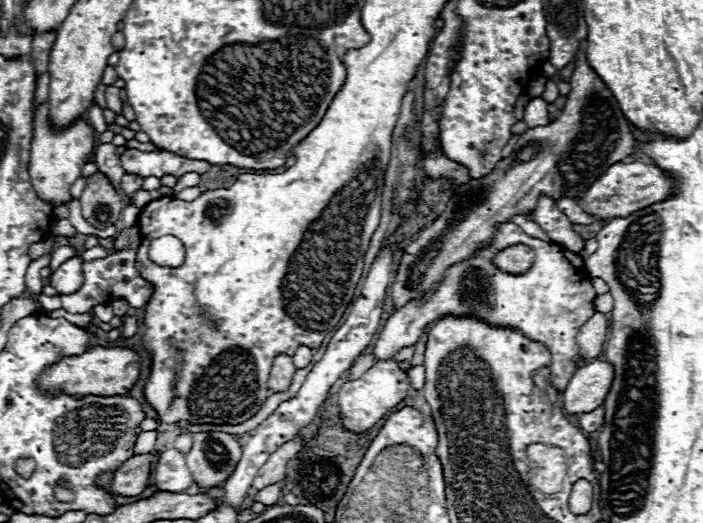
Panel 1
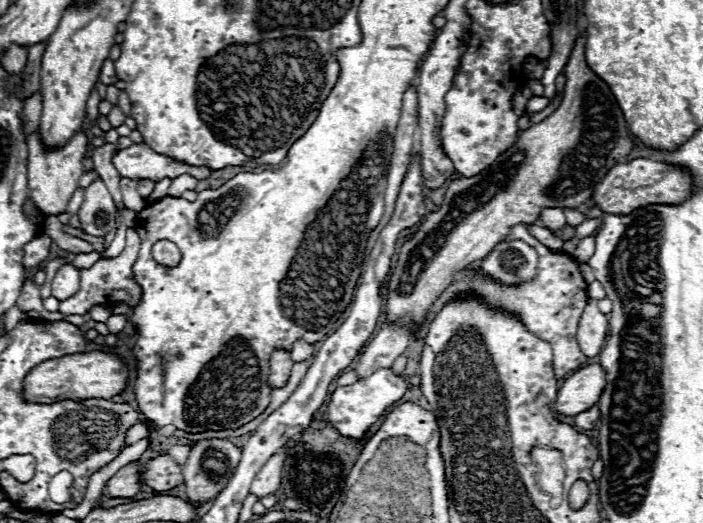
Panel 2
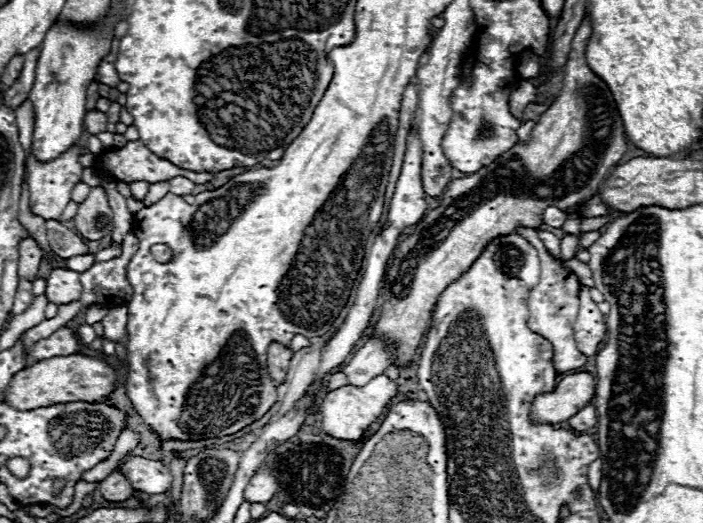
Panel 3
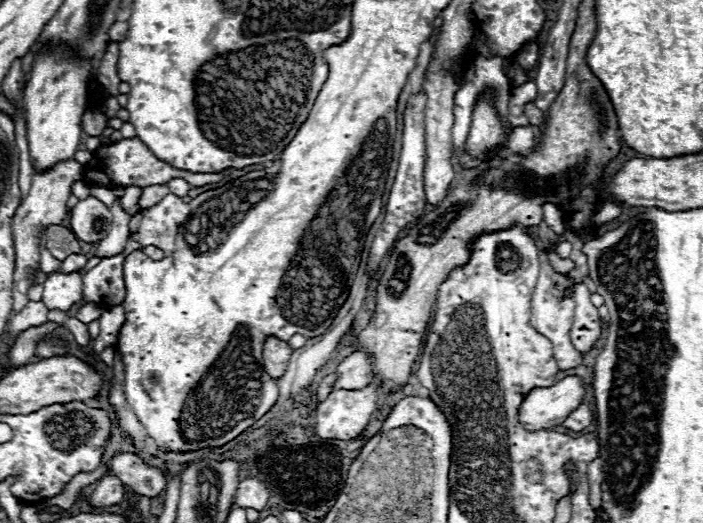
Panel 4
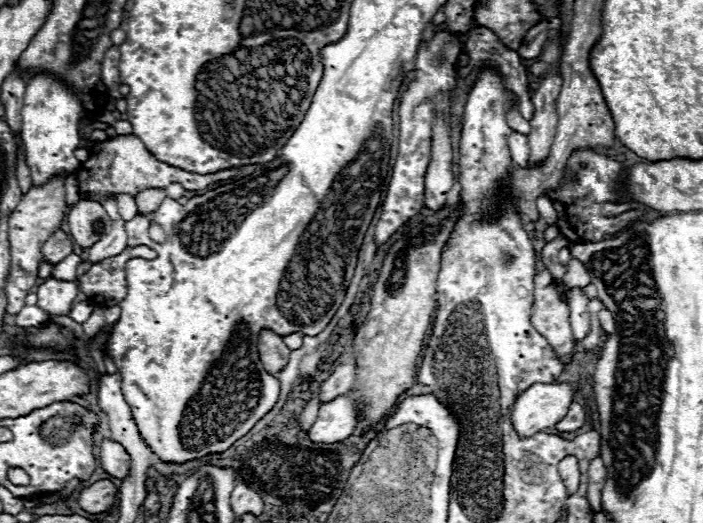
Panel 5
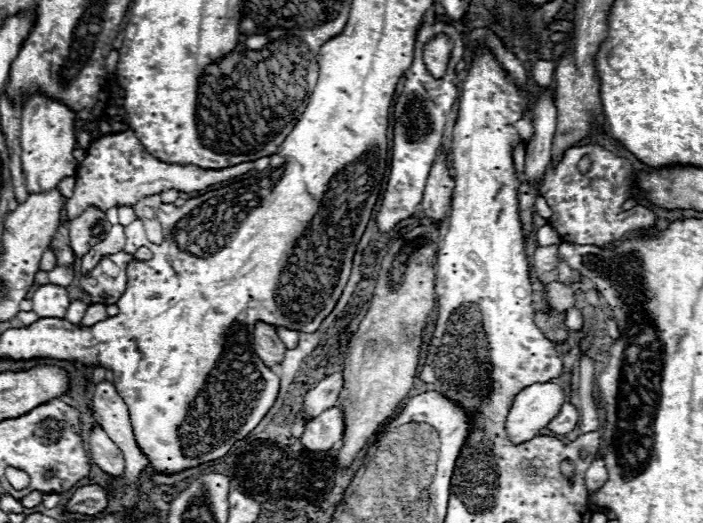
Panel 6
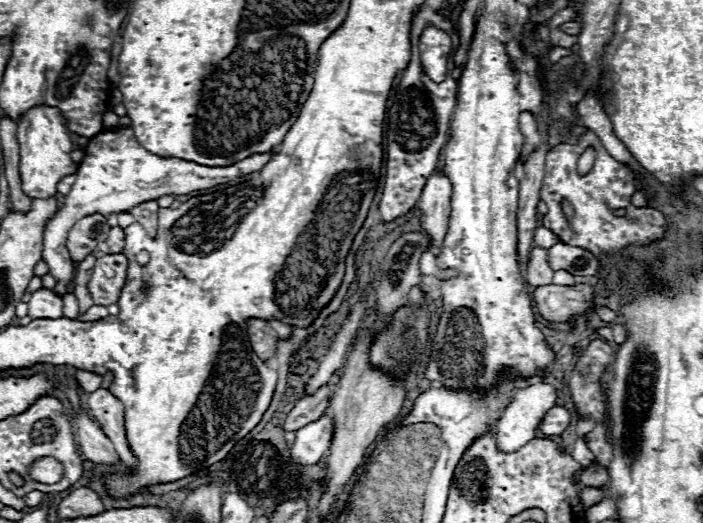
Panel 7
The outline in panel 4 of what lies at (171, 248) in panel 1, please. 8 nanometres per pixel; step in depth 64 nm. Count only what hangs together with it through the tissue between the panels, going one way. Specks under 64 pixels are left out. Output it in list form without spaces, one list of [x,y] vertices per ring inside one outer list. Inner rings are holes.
[[[132,238],[126,242],[126,248],[122,254],[116,254],[112,258],[104,258],[100,264],[90,268],[84,276],[84,300],[86,302],[96,302],[96,304],[106,304],[106,306],[116,306],[122,304],[126,298],[126,284],[124,284],[124,260],[128,254],[134,250],[142,250],[148,254],[152,260],[162,260],[164,252],[156,246],[146,246],[142,248],[138,242]]]

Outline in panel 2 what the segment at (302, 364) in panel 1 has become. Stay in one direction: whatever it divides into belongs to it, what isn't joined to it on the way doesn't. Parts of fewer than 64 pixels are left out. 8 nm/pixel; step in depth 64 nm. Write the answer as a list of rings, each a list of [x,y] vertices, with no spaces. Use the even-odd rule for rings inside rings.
[[[296,340],[294,342],[294,348],[292,348],[292,360],[294,362],[302,362],[302,360],[308,360],[312,354],[314,354],[314,346],[312,344],[308,344],[308,342],[304,342],[304,340]]]

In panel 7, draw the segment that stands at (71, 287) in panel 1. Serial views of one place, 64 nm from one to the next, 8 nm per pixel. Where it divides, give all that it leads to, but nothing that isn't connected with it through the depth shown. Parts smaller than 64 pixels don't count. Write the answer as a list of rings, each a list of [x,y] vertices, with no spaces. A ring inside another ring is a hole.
[[[48,288],[36,290],[28,302],[28,314],[34,320],[36,318],[62,318],[64,316],[62,310],[64,310],[62,296]]]

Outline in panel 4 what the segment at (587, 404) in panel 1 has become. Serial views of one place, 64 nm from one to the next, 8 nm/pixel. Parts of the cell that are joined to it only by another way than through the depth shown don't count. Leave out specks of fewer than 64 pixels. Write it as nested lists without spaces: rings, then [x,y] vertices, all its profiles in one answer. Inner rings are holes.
[[[566,376],[550,388],[534,388],[522,402],[520,422],[526,430],[546,430],[562,424],[584,400],[586,382]]]

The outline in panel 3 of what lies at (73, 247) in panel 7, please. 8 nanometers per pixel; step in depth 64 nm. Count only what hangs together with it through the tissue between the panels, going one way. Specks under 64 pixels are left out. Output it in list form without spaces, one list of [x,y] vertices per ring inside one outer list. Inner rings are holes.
[[[102,186],[90,188],[88,198],[78,204],[78,214],[74,218],[76,228],[88,240],[100,240],[110,236],[114,230],[114,212],[108,202],[108,194]]]

